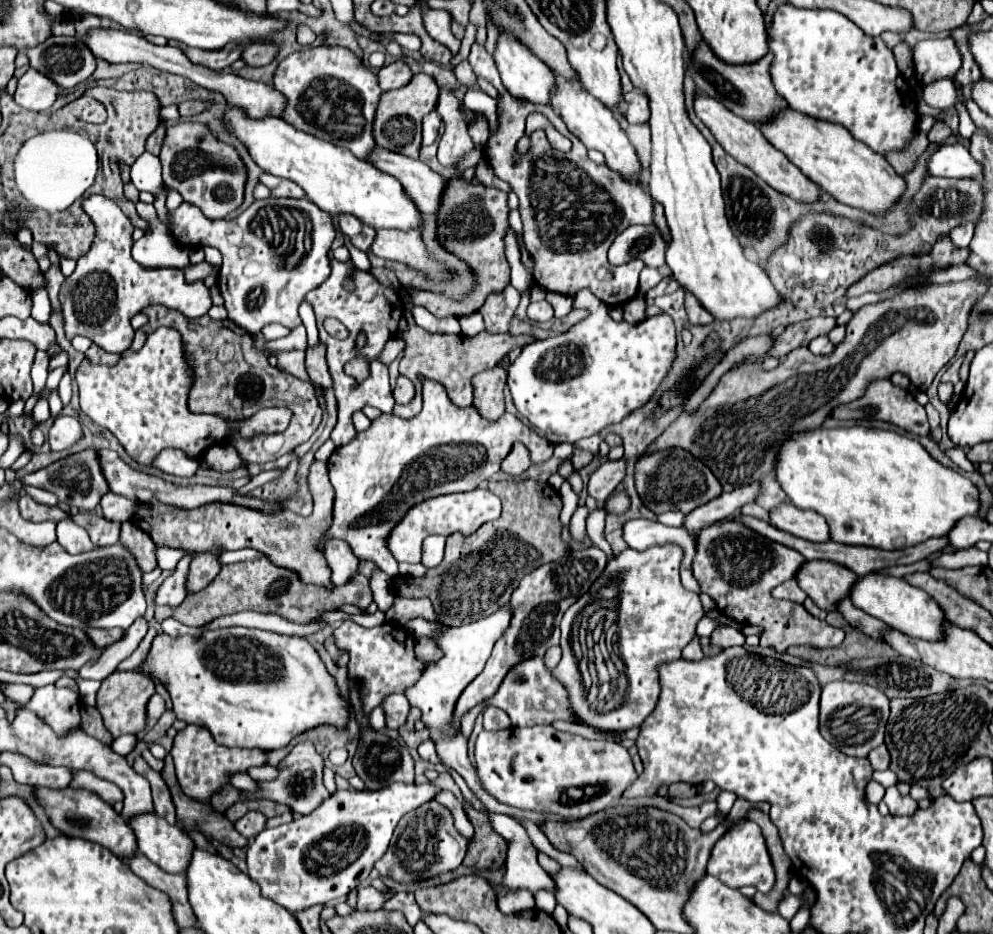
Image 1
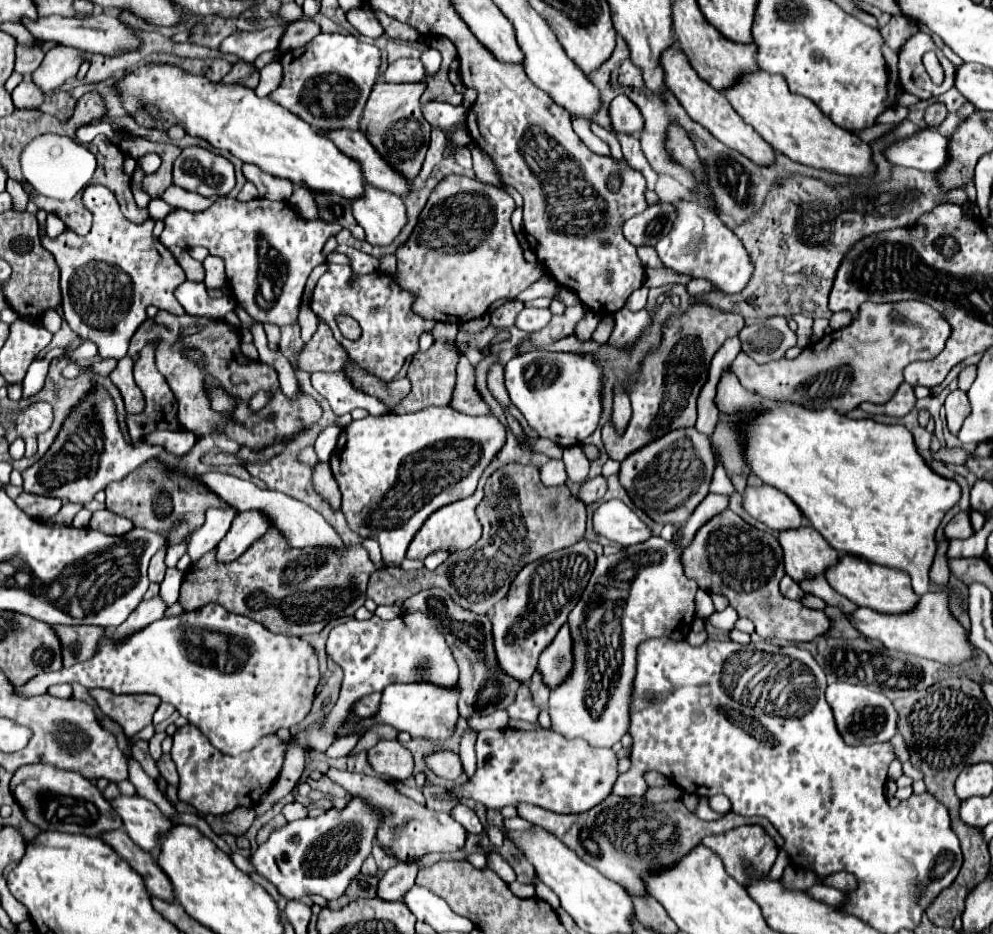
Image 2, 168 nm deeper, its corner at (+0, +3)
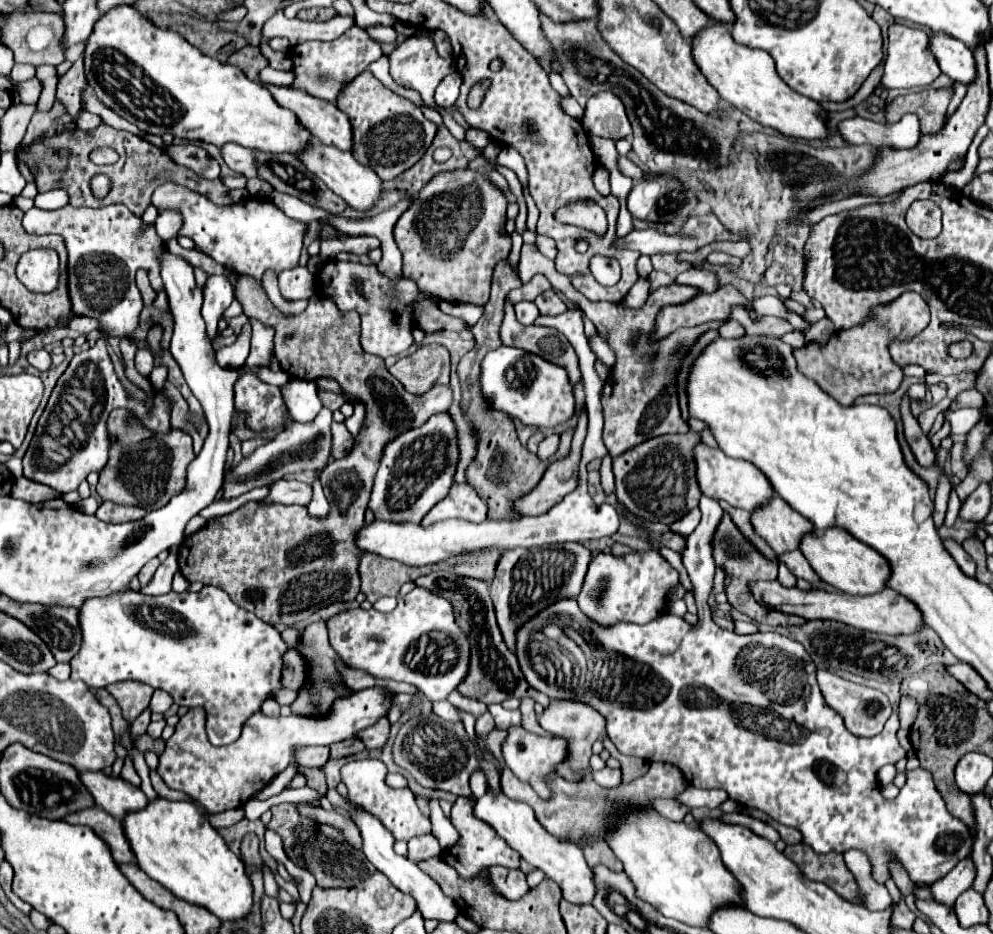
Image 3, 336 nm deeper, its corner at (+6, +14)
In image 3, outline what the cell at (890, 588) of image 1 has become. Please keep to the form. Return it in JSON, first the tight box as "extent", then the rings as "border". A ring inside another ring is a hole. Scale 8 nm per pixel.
{"extent":[799,526,891,596],"border":[[[835,526],[823,530],[823,532],[813,530],[813,532],[805,534],[799,542],[799,550],[803,552],[803,556],[807,558],[807,562],[813,568],[813,572],[821,580],[825,580],[833,588],[847,592],[847,594],[859,594],[859,596],[875,594],[885,588],[887,576],[891,572],[891,568],[887,566],[885,558],[879,556],[879,552],[875,552],[873,548],[867,548],[859,540],[855,540],[847,530],[835,528]]]}

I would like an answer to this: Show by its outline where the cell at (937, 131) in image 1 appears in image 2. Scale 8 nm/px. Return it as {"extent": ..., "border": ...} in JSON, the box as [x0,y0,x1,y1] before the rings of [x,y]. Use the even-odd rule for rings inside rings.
{"extent":[927,103,947,127],"border":[[[933,103],[929,109],[927,109],[927,125],[929,127],[937,127],[945,121],[947,117],[947,107],[943,103]]]}

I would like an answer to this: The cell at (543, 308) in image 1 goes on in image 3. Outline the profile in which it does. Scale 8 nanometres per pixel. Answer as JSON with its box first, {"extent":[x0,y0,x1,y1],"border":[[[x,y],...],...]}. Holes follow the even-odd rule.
{"extent":[515,302,539,324],"border":[[[517,302],[515,304],[515,314],[517,314],[517,320],[521,324],[533,324],[535,318],[539,316],[539,310],[537,310],[535,302]]]}

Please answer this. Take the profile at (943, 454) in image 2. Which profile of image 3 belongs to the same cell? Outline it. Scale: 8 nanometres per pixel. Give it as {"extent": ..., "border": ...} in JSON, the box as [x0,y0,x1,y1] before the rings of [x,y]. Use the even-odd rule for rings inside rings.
{"extent":[901,394,935,468],"border":[[[905,394],[903,396],[903,402],[901,402],[901,420],[903,420],[903,428],[905,428],[905,438],[917,458],[917,462],[925,468],[931,466],[931,462],[935,460],[935,454],[933,454],[933,448],[931,448],[931,442],[929,438],[921,432],[919,428],[919,422],[915,420],[915,416],[911,414],[911,408],[909,408],[909,402],[911,398]]]}

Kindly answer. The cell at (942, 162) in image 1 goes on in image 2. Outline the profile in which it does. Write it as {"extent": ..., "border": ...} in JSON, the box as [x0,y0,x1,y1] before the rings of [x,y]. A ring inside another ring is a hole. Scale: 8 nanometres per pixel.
{"extent":[885,127,949,171],"border":[[[927,127],[915,137],[887,147],[885,155],[893,165],[921,171],[941,171],[949,163],[949,139]]]}

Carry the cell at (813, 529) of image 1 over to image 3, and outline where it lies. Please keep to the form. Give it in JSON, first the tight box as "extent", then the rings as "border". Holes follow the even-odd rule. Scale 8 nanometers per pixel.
{"extent":[693,442,773,512],"border":[[[699,442],[693,448],[693,458],[697,464],[699,490],[703,496],[709,496],[709,498],[719,500],[719,502],[723,500],[733,508],[743,508],[749,512],[753,512],[755,508],[759,508],[761,504],[765,504],[773,496],[773,488],[771,488],[769,480],[763,476],[763,472],[759,472],[759,468],[755,468],[747,460],[729,458],[719,448],[709,448],[703,442]]]}

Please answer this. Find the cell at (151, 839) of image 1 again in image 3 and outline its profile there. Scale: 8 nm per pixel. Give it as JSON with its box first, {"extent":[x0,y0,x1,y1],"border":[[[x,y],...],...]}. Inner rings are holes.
{"extent":[79,772,147,820],"border":[[[79,772],[81,782],[91,792],[95,804],[115,816],[117,820],[123,820],[123,816],[131,810],[139,810],[147,806],[147,796],[141,792],[141,788],[135,788],[123,778],[107,776],[105,772]]]}

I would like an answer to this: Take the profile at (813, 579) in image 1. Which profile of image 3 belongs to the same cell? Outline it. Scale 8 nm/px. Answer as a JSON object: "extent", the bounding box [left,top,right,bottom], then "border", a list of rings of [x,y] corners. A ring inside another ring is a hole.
{"extent":[751,496,813,554],"border":[[[779,496],[753,510],[751,524],[775,554],[797,550],[801,536],[813,530],[813,524]]]}

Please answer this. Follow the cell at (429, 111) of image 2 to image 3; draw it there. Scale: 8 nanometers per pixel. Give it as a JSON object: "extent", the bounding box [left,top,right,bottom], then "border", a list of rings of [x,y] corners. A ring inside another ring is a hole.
{"extent":[435,72,461,108],"border":[[[453,72],[453,74],[449,74],[441,84],[439,84],[439,88],[435,90],[435,104],[439,104],[439,106],[445,106],[445,108],[451,108],[451,104],[457,100],[457,96],[459,96],[459,86],[461,86],[461,76],[459,76],[459,72]]]}

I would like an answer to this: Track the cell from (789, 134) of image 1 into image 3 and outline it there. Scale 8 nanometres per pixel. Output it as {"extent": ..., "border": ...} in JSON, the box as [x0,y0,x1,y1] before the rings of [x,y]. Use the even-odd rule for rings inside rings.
{"extent":[691,18,827,140],"border":[[[709,18],[707,26],[691,40],[691,56],[707,82],[719,92],[719,96],[759,124],[805,140],[827,136],[827,112],[819,106],[819,102],[787,88],[787,84],[783,84],[775,72],[775,62],[771,56],[759,48],[737,44],[729,32],[727,22]]]}

